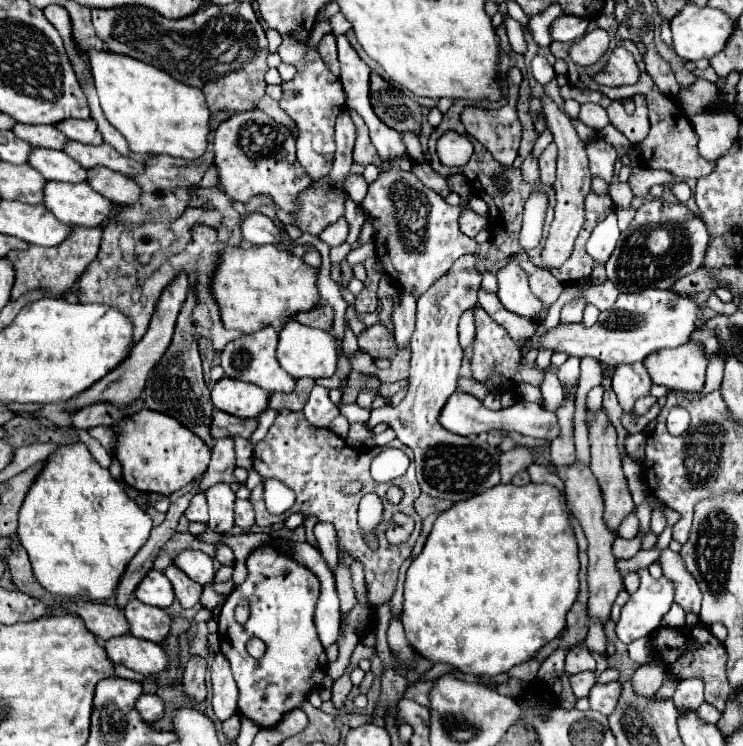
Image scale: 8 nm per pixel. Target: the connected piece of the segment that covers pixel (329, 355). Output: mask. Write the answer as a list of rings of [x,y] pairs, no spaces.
[[[288,321],[284,329],[280,331],[280,343],[278,343],[278,361],[282,369],[286,369],[292,377],[310,377],[310,379],[320,379],[320,377],[332,377],[336,371],[338,363],[338,347],[336,339],[328,331],[320,331],[314,327],[306,327],[298,321]]]

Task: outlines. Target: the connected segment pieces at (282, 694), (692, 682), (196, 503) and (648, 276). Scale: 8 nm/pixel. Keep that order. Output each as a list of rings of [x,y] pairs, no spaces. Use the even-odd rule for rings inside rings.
[[[272,545],[254,549],[246,567],[246,581],[236,585],[226,597],[218,617],[220,651],[230,661],[238,683],[238,713],[252,719],[262,729],[272,729],[286,713],[302,707],[310,691],[316,689],[328,673],[328,659],[314,627],[314,607],[320,593],[320,581],[314,573],[300,567]],[[244,597],[250,601],[250,619],[240,625],[234,621],[234,607]],[[250,637],[258,637],[266,643],[262,659],[248,655],[246,643]]]
[[[698,677],[688,679],[688,681],[680,681],[672,701],[674,701],[678,713],[696,711],[700,707],[700,703],[704,701],[704,683]]]
[[[202,493],[194,495],[190,507],[186,509],[186,517],[188,517],[188,521],[208,523],[208,505],[206,505],[206,497]]]
[[[650,199],[650,201],[644,201],[636,209],[636,217],[628,225],[628,229],[620,233],[620,241],[618,241],[612,257],[606,263],[606,275],[618,287],[620,293],[636,293],[636,291],[650,289],[650,287],[672,289],[672,285],[680,277],[702,267],[706,247],[708,247],[706,225],[686,205],[682,205],[682,203],[670,203],[668,205],[662,199]]]

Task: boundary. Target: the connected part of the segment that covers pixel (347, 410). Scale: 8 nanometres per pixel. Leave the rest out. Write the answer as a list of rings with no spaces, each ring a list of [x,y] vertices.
[[[352,403],[352,405],[342,405],[342,407],[340,407],[340,413],[346,415],[346,419],[348,419],[350,423],[354,423],[354,421],[362,421],[362,423],[365,424],[368,419],[370,419],[370,411],[358,407],[356,403]]]

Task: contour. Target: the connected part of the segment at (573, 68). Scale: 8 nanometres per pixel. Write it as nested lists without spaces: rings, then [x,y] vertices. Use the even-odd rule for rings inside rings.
[[[642,57],[636,59],[638,61],[638,67],[640,67],[640,79],[638,83],[634,85],[622,85],[622,87],[604,87],[604,85],[596,85],[590,77],[590,71],[586,71],[584,67],[580,65],[574,65],[570,59],[568,59],[568,81],[574,85],[574,87],[580,87],[580,89],[592,89],[592,91],[600,91],[604,95],[608,95],[612,101],[614,99],[620,99],[620,97],[626,97],[626,95],[644,95],[646,97],[646,103],[648,103],[648,115],[652,127],[648,137],[638,145],[640,147],[640,153],[642,157],[666,157],[666,171],[670,171],[674,177],[678,179],[698,179],[698,177],[704,177],[708,173],[714,171],[716,163],[712,161],[706,161],[700,153],[698,153],[698,137],[696,137],[696,131],[692,129],[690,121],[684,117],[684,113],[680,111],[680,107],[676,105],[674,99],[670,99],[668,95],[660,93],[654,85],[654,81],[648,77],[646,69],[644,69],[644,63],[642,63]]]

